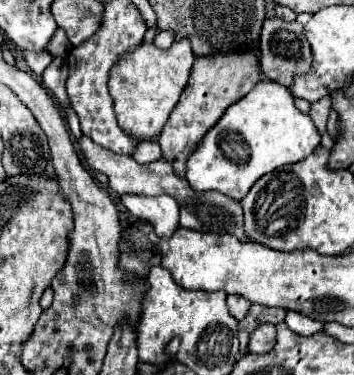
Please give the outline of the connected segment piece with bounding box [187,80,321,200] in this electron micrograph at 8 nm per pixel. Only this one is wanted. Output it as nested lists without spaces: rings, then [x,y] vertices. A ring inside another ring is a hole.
[[[261,80],[245,98],[229,106],[225,116],[205,134],[195,154],[191,154],[191,158],[187,160],[187,182],[195,192],[217,190],[233,200],[241,200],[263,174],[305,160],[307,156],[313,154],[313,150],[319,144],[321,144],[319,130],[315,128],[313,120],[307,114],[295,108],[291,92],[281,84],[275,84],[271,80]]]

